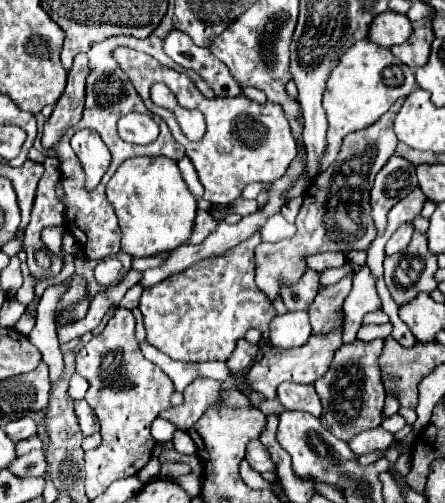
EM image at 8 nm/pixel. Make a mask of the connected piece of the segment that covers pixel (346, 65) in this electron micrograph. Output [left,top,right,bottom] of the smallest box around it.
[321,40,415,170]

